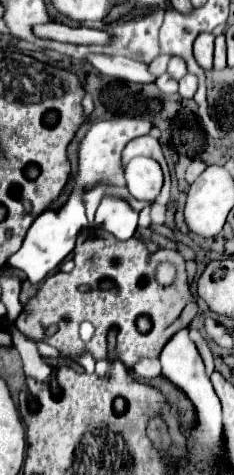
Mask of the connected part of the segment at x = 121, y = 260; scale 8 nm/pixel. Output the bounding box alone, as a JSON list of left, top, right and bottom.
[18,229,198,369]

